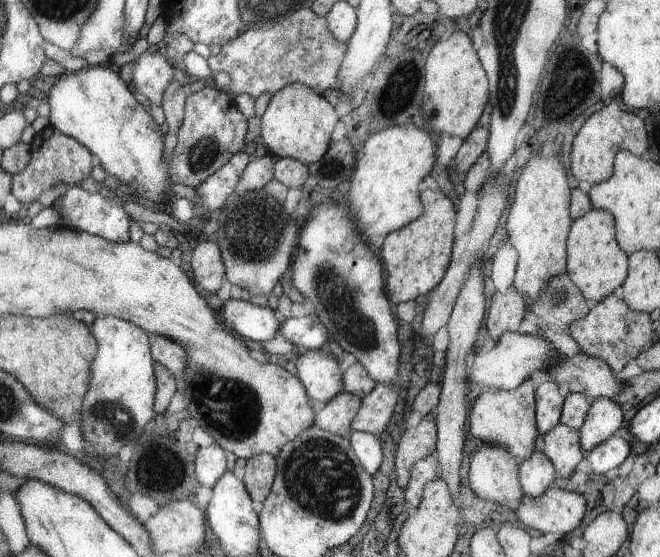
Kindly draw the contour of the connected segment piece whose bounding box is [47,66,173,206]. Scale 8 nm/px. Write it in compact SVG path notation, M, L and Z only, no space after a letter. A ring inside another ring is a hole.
M85 66L77 72L53 76L55 82L47 96L51 106L51 126L85 144L99 162L117 176L123 188L129 188L141 202L153 206L165 202L167 184L171 178L169 162L165 160L165 140L159 124L149 110L135 98L129 84L119 76L119 70L107 66Z

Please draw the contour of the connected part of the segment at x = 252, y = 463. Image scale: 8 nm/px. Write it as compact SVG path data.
M257 454L253 456L241 472L241 480L249 490L249 496L257 502L265 502L269 492L273 492L273 482L277 480L279 462L273 454Z

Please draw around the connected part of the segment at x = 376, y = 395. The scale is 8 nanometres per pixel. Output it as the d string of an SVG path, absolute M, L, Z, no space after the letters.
M379 384L365 400L361 410L357 412L353 424L351 424L351 432L367 432L367 434L375 434L377 438L381 434L387 432L389 422L395 414L395 406L397 406L397 396L399 396L399 388L397 386L387 386L387 384Z

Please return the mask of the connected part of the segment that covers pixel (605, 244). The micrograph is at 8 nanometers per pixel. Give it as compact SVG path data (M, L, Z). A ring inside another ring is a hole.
M581 188L573 190L571 200L571 214L573 214L573 232L569 236L569 268L567 274L573 280L573 286L585 300L601 302L605 296L613 296L615 290L625 284L625 270L627 270L627 256L617 246L617 230L613 214L607 210L593 210L587 192Z

